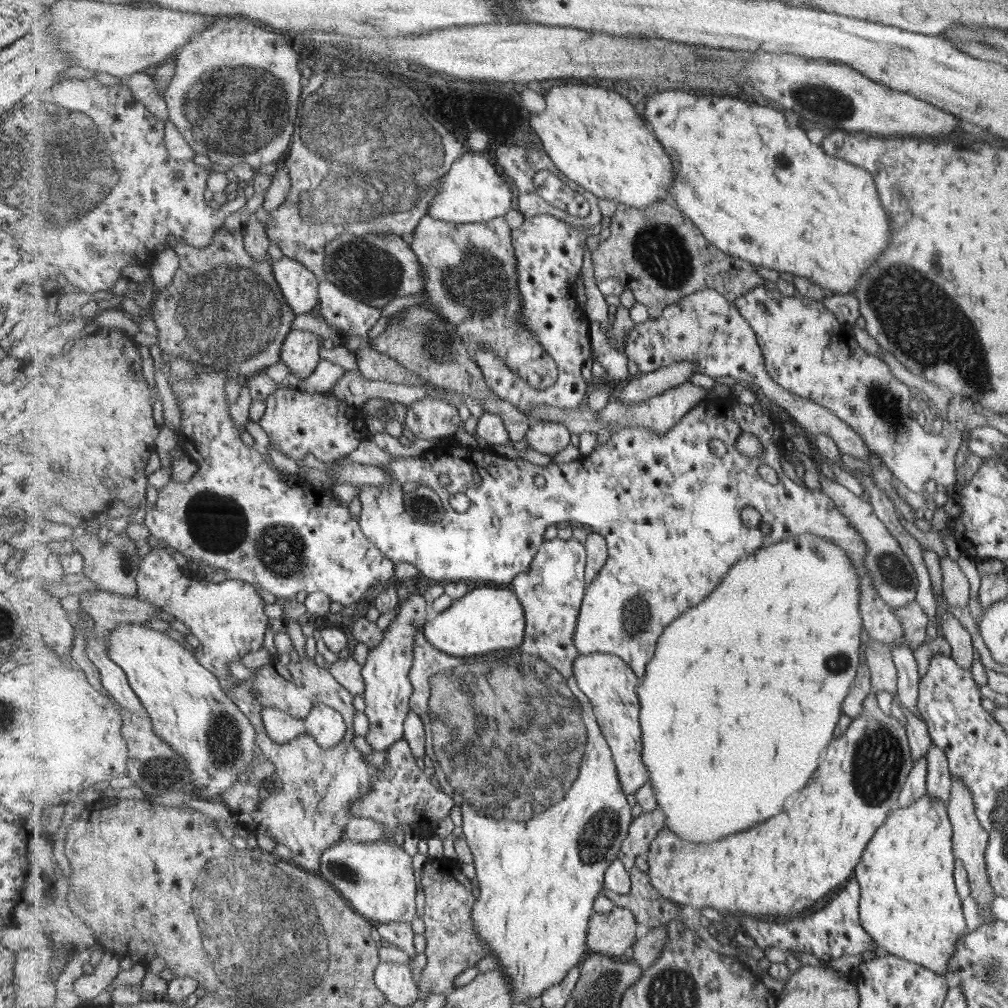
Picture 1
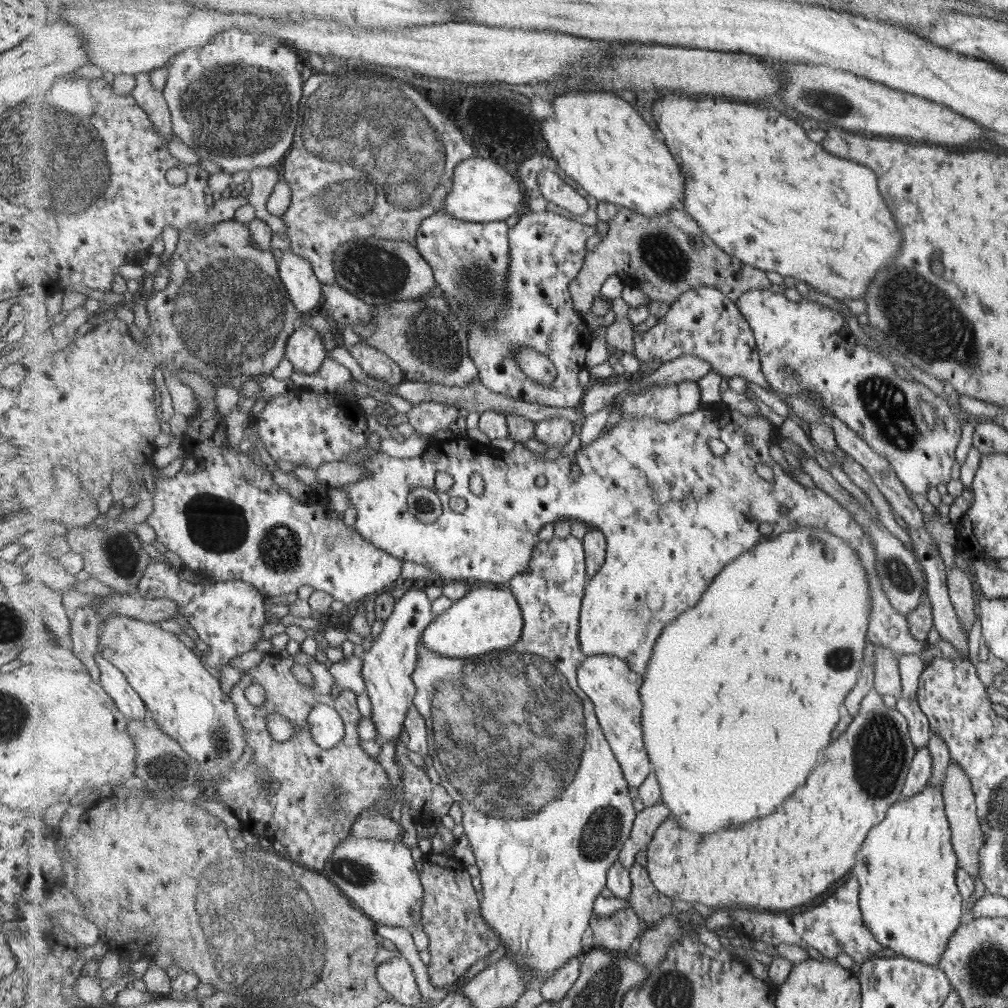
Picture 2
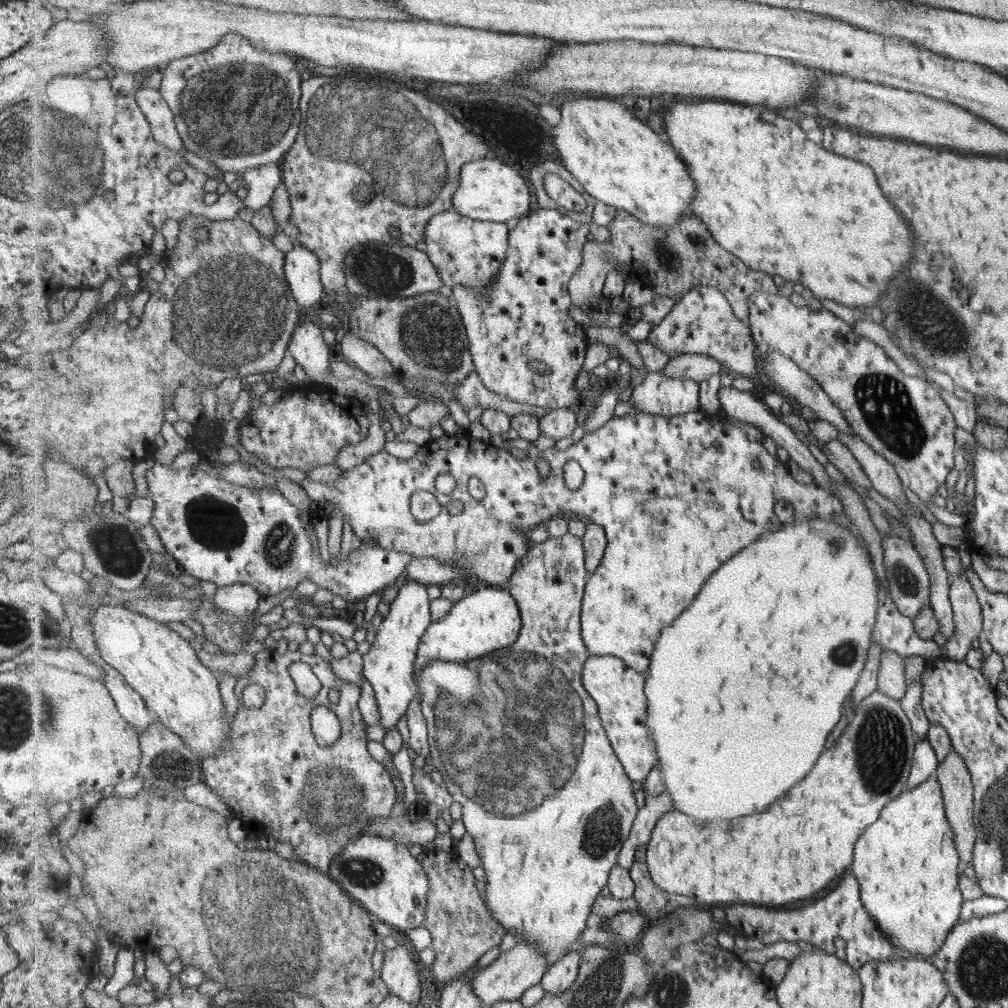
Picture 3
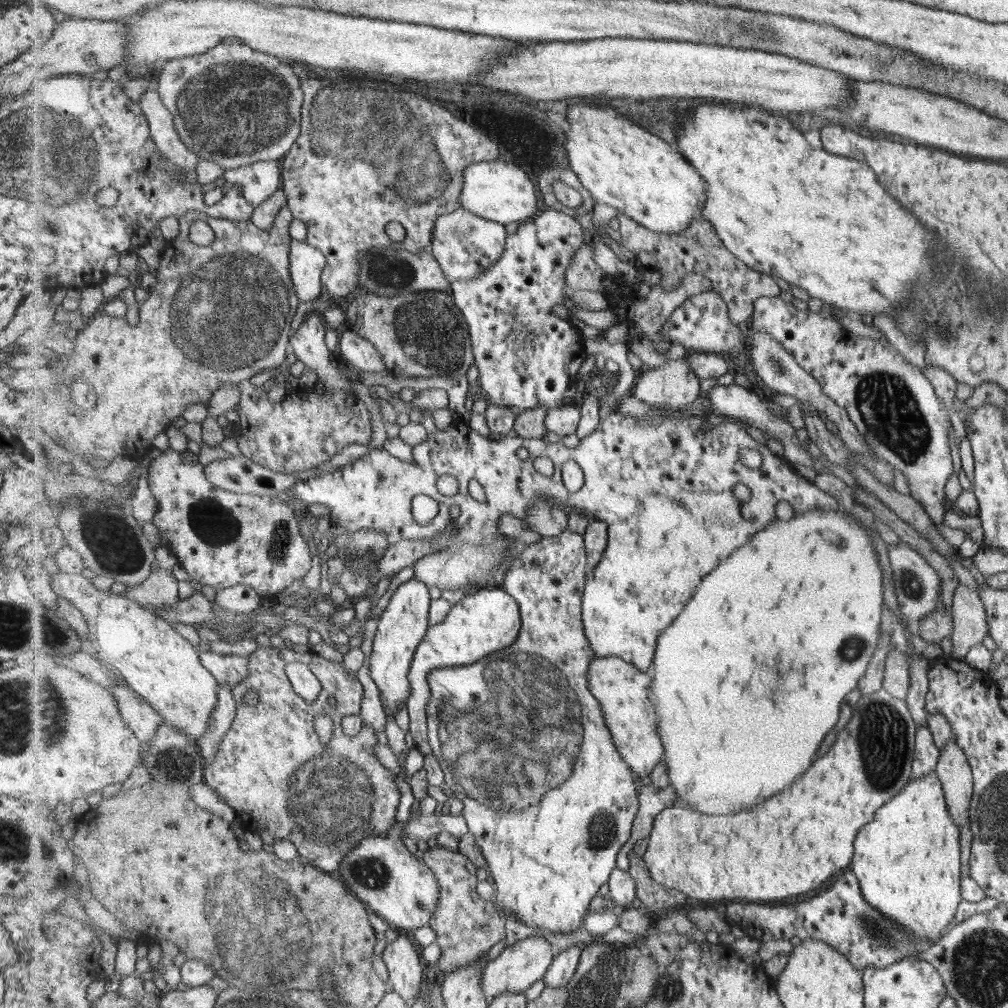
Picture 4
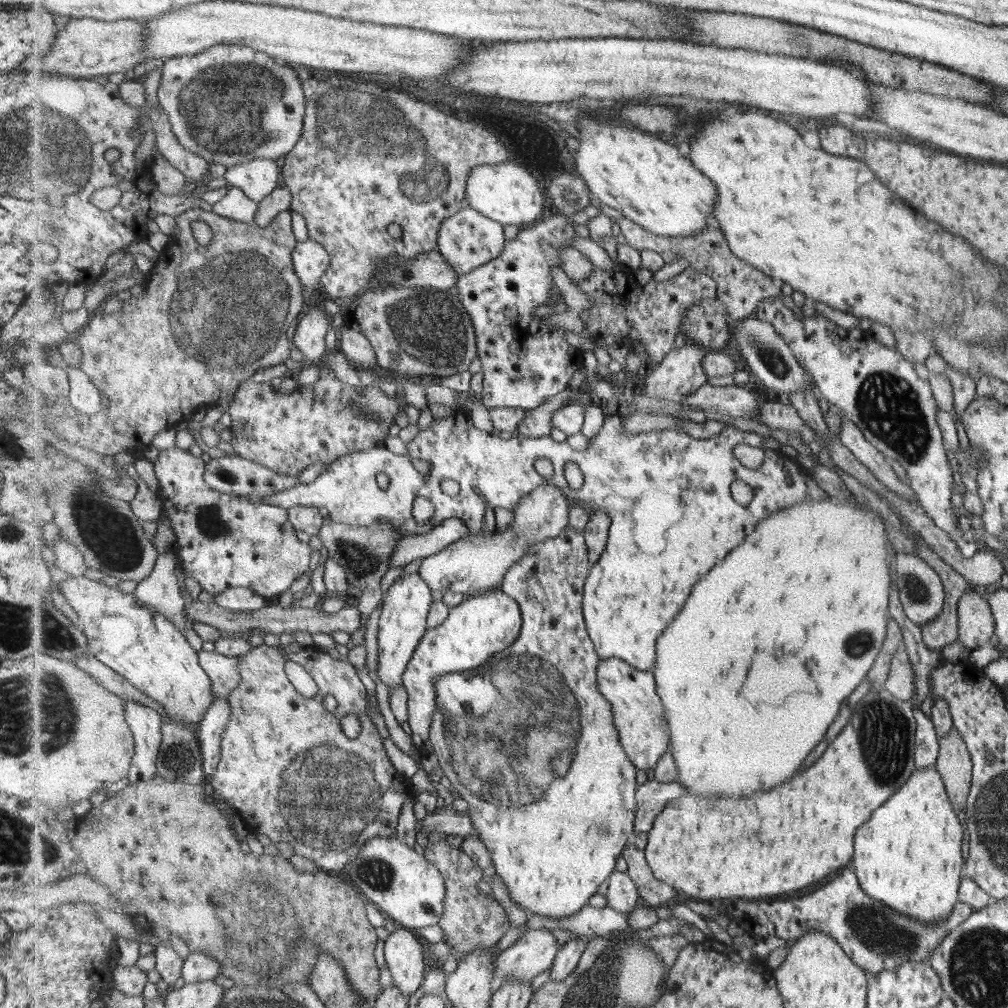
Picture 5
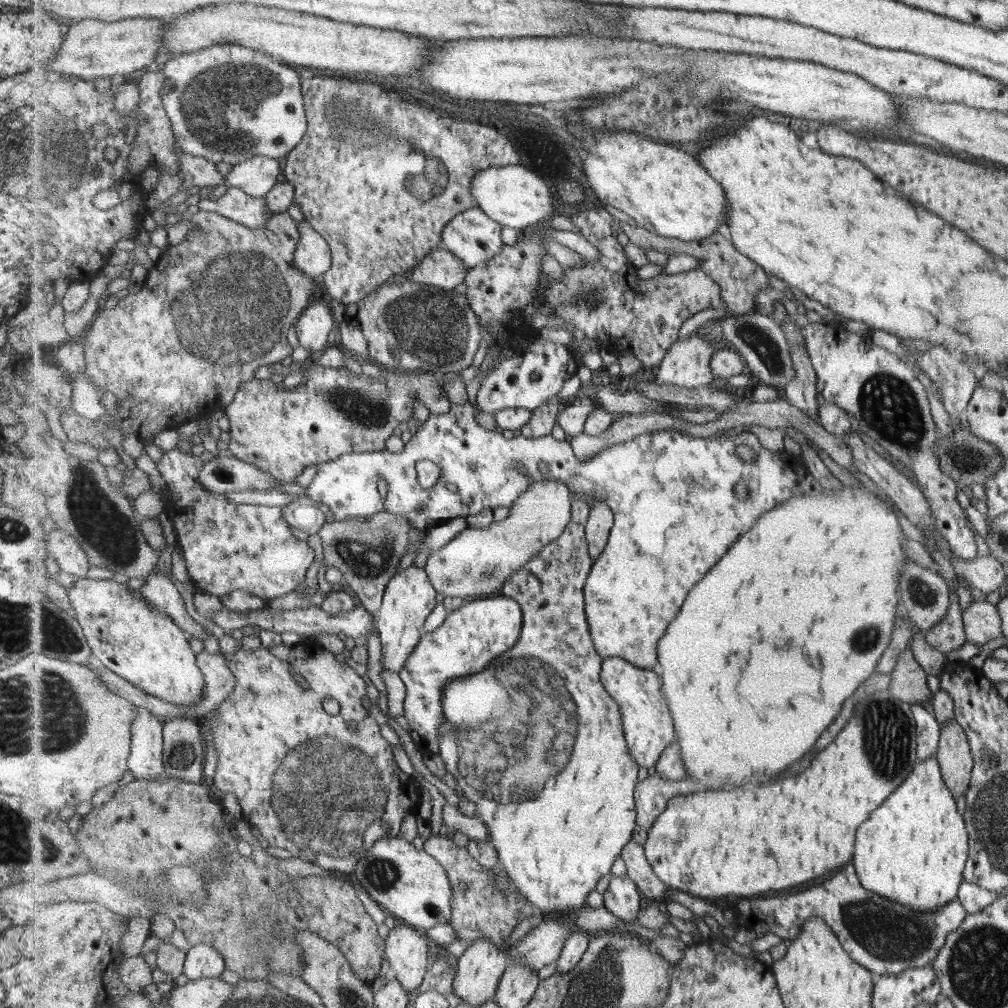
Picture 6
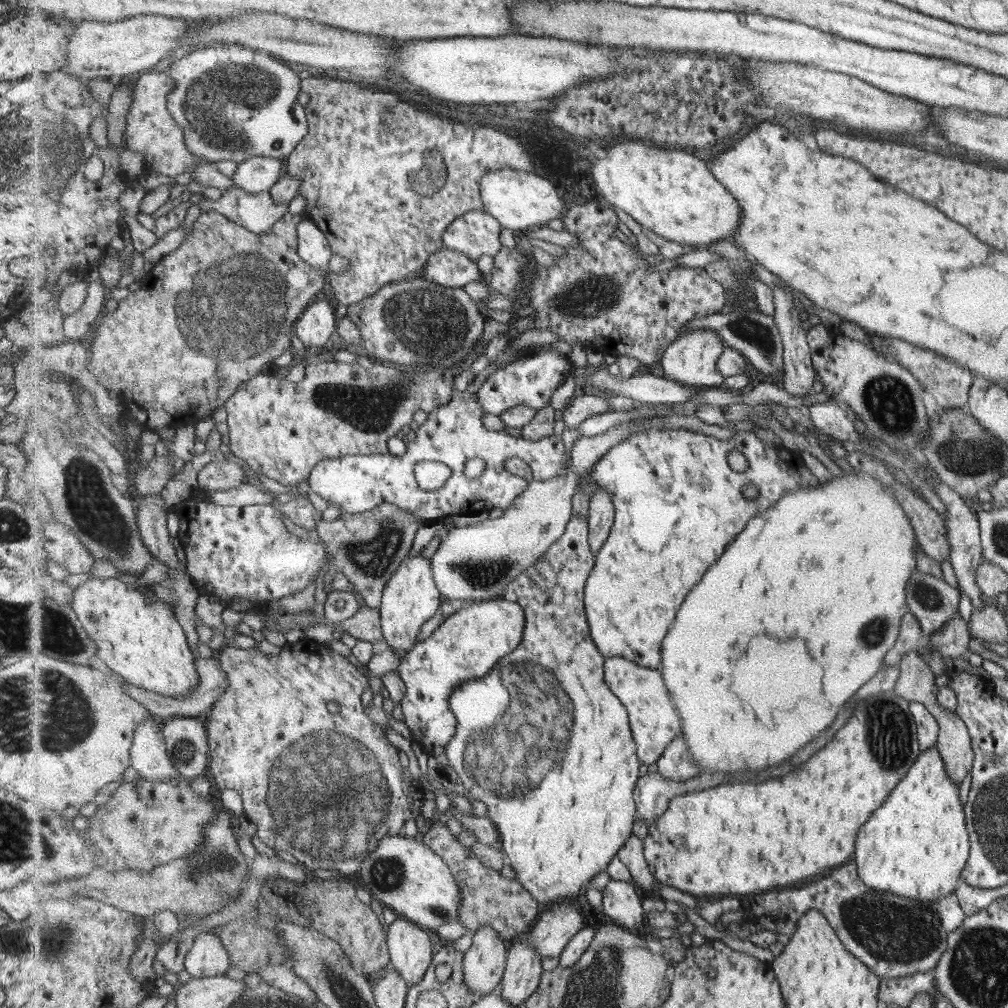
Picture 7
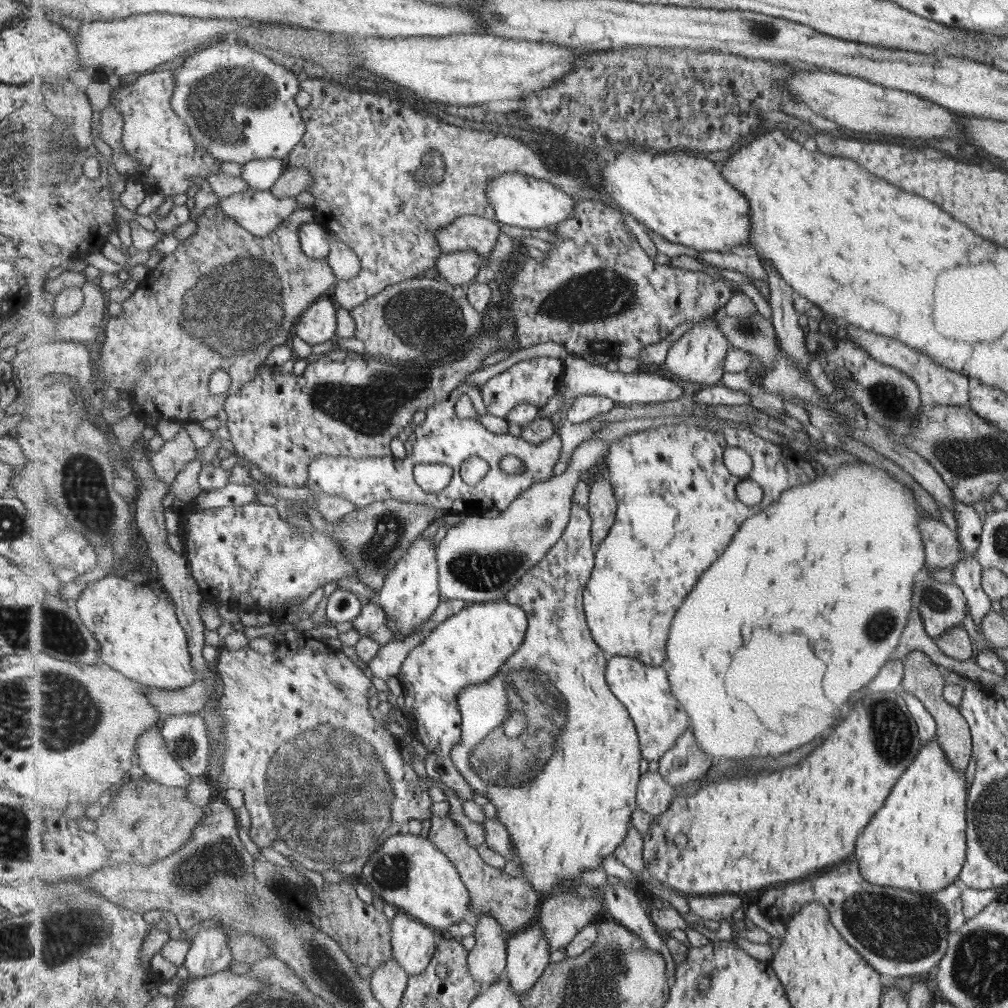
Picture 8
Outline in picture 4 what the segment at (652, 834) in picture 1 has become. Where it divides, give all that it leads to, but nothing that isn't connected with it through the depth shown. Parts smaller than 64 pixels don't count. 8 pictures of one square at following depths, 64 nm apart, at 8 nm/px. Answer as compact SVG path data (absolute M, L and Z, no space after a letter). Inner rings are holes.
M648 784L641 788L639 796L640 808L638 817L635 819L632 838L623 845L623 850L618 854L617 866L629 871L631 859L629 854L634 852L635 844L639 840L648 839L654 830L654 822L657 816L664 810L671 808L678 798L675 786L670 784L667 788L655 788L653 784Z

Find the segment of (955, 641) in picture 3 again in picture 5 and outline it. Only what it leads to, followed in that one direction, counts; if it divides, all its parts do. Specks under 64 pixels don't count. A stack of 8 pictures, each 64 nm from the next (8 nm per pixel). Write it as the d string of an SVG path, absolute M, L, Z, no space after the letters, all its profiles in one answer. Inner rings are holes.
M963 592L957 600L957 642L963 648L975 648L987 643L995 629L987 601L972 592Z

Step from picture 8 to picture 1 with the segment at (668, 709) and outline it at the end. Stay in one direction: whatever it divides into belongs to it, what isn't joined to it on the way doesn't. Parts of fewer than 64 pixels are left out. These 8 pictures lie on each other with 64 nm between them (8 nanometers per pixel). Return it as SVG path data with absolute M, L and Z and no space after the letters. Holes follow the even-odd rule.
M614 654L581 655L575 659L573 672L578 688L594 703L594 713L614 754L623 790L635 795L650 780L647 764L643 762L642 703L637 690L641 680L620 656Z

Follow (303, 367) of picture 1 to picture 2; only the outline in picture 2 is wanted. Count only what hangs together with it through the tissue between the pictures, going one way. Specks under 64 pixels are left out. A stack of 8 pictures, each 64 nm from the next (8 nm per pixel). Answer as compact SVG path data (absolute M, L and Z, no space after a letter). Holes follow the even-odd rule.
M307 324L301 325L287 343L286 358L292 363L294 371L315 374L326 362L329 347L320 332Z

